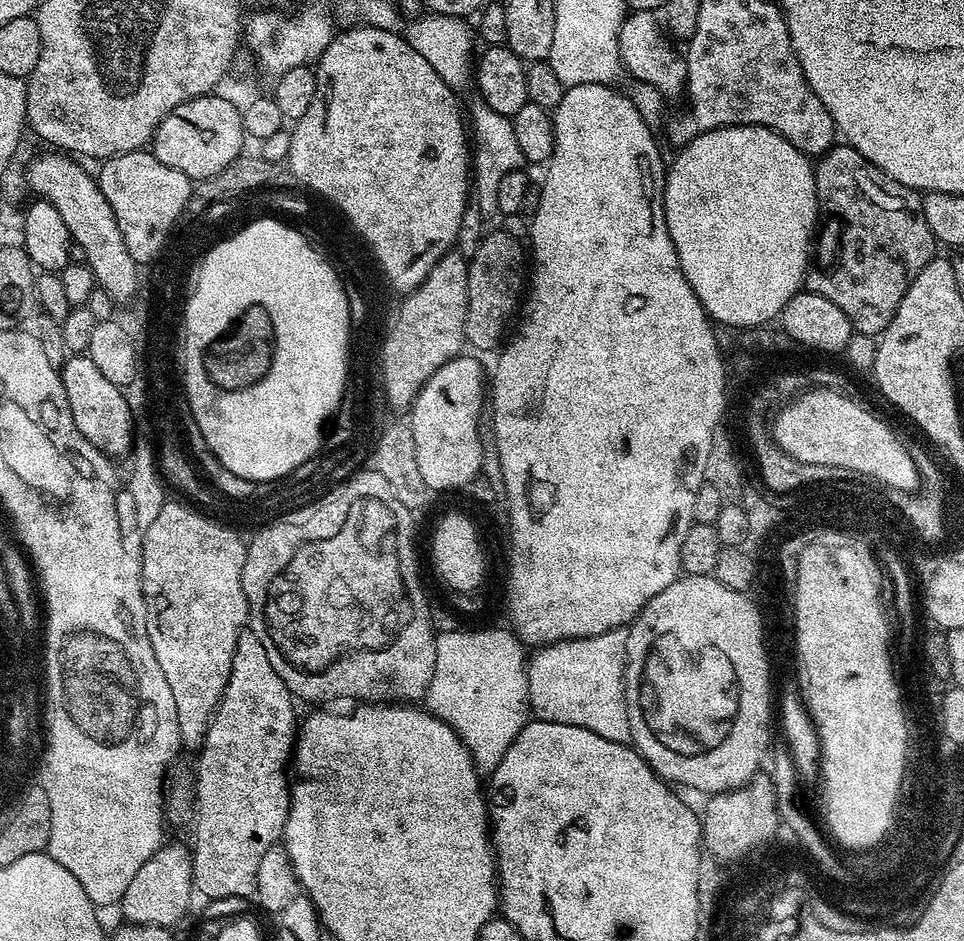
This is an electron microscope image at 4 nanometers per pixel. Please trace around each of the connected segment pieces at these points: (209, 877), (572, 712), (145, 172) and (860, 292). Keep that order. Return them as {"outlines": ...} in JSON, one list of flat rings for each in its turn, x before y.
{"outlines":[[[245,630,238,634,238,642,234,646,234,658,230,666,230,678,228,685,217,706,212,721,208,723,208,729,204,735,204,743,198,749,200,761,194,764,195,775,195,813,194,827,196,826,196,837,190,840,190,851,192,853,192,882,195,888,207,894,212,902,218,900,232,900,235,896,251,897,256,890,258,882,258,865,262,862,262,854,266,850,277,847,281,843,284,827,288,821,288,809,290,807,290,757,294,752,294,745,298,735,298,716,296,720,296,708,294,697,289,688,278,678,274,666,270,666,270,658,266,658,266,650,262,642,252,631]],[[615,628,597,636,581,640,559,640,557,644,545,644,528,665,528,706,531,715,546,722,562,722,566,726,582,726,582,730,594,730,610,742,628,744,632,738,628,717,628,697,624,694,624,651,628,640,624,628]],[[148,150,127,152,105,159,101,164,104,165,98,171,98,183,106,202,110,202,110,210,114,210,126,250,130,250,137,265,146,266,148,257,159,248,172,217,189,207,194,196,193,181,186,174,158,162]],[[846,142,837,143,819,157,815,161,814,171,816,174,816,203,818,205,818,235,815,237,814,251,808,261,808,271,804,273,803,287,814,294,822,294,822,298,830,298,830,302,834,302,834,306,838,306,838,310,842,310,842,314,846,314,846,318,850,318,855,331,865,332,868,336,879,337,890,326,906,290,914,282,914,278,918,278,922,266,926,266,934,259,935,252,932,251,938,248,938,241,932,235,930,226,926,226,926,218,921,211,921,193,898,183,897,180,891,180,881,168,869,164,868,159,862,154,858,154,858,150,854,150]]]}

